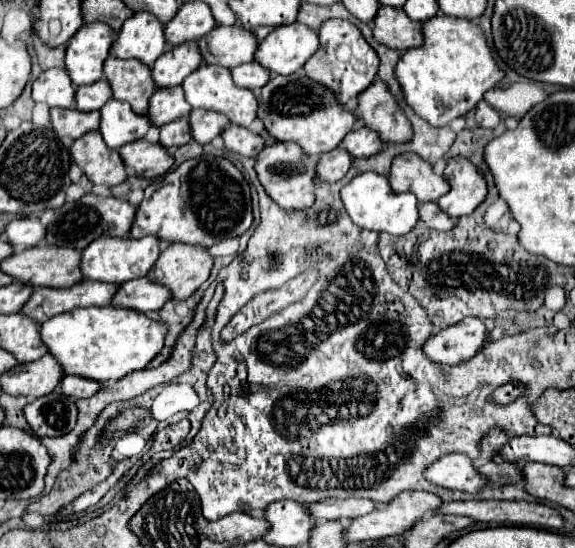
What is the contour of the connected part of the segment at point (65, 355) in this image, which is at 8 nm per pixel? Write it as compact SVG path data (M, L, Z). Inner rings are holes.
M85 307L55 315L41 323L41 341L47 353L61 365L65 375L77 375L101 385L111 385L121 377L147 367L161 351L167 327L139 311L117 307Z

